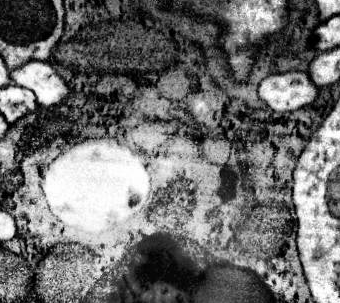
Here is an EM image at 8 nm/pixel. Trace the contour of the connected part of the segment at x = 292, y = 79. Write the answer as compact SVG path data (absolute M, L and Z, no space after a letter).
M288 71L288 73L272 73L258 87L260 99L278 113L288 113L312 105L320 87L314 87L308 71Z

